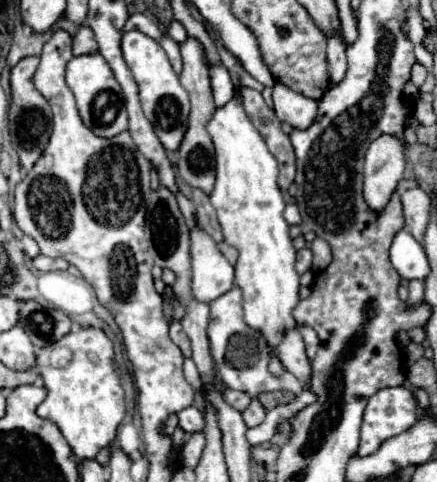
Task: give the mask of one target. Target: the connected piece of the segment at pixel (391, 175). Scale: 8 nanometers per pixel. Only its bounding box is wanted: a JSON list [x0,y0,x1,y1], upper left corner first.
[364,136,406,212]

